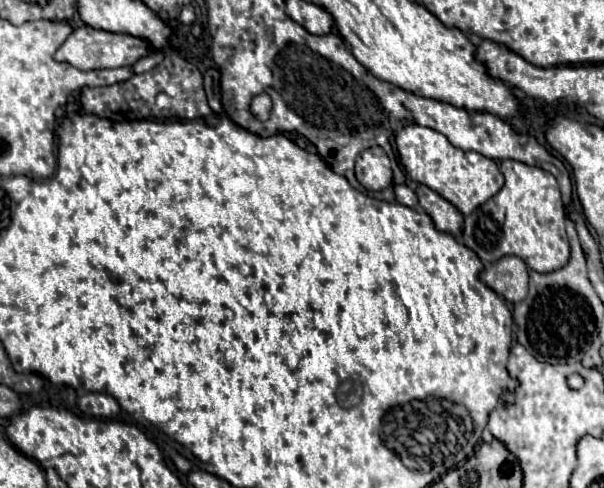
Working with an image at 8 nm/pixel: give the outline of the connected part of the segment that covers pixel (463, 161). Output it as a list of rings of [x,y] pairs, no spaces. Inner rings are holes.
[[[407,125],[397,133],[395,139],[407,175],[413,181],[437,191],[443,199],[453,203],[463,215],[469,215],[473,209],[483,205],[501,189],[501,185],[504,185],[504,177],[498,163],[489,157],[483,157],[481,153],[461,151],[453,147],[449,139],[439,131],[421,125]]]

